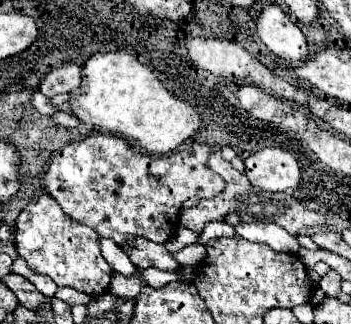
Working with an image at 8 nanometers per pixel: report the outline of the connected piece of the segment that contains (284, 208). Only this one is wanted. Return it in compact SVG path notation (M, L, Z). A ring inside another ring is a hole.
M218 147L212 149L212 155L210 155L210 169L216 171L222 179L226 179L226 189L212 197L212 199L206 199L206 201L200 201L196 207L190 207L190 209L182 209L180 213L180 225L194 231L194 233L202 233L204 229L204 223L208 221L222 221L230 211L236 211L240 215L242 221L256 221L256 223L276 223L280 227L284 227L290 235L300 235L300 233L306 233L314 227L320 227L320 225L326 225L326 217L322 213L314 213L312 209L304 207L304 203L300 203L298 199L294 197L282 197L282 193L266 193L266 191L258 191L256 187L252 187L248 177L240 171L236 171L228 161L224 161L220 155L214 155L214 153L220 153Z

